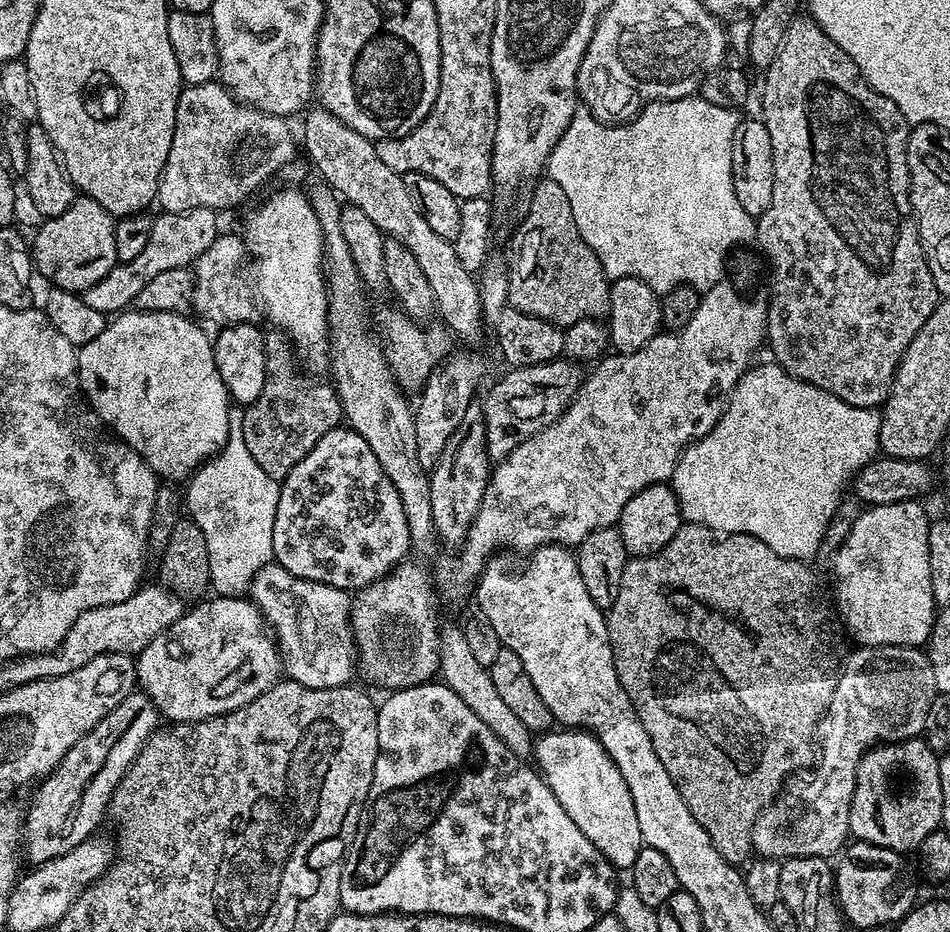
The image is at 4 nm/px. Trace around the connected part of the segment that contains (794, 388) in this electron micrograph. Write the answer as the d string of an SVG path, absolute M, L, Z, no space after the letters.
M769 362L769 364L760 364L757 363L755 367L751 370L745 372L744 376L736 383L734 390L728 396L728 404L724 408L724 413L722 418L718 418L718 422L714 426L714 430L710 430L705 434L702 439L695 441L688 445L685 448L684 453L680 455L680 461L676 463L676 469L672 475L670 481L670 487L674 490L674 494L678 498L680 503L680 514L681 517L689 524L701 524L707 528L713 528L718 534L731 534L734 532L741 532L742 534L750 534L754 538L758 538L762 542L766 542L766 546L770 546L770 550L774 550L774 554L782 554L786 558L791 560L803 560L805 562L811 561L816 555L816 551L819 548L819 543L822 542L823 536L826 534L828 523L831 520L831 516L836 513L836 503L845 495L844 492L844 483L851 481L855 477L856 473L860 471L864 465L869 464L871 460L877 459L878 453L880 452L880 412L874 408L859 408L858 406L850 406L846 402L839 400L834 394L830 394L826 390L822 390L818 386L813 384L807 384L802 382L798 377L791 376L781 364L775 362Z

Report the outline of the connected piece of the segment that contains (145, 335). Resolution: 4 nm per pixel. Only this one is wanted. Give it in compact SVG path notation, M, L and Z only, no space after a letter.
M125 310L109 319L94 342L79 345L76 353L80 391L88 405L141 456L151 472L168 482L187 481L228 440L230 397L214 362L213 341L199 326L195 319L173 312Z

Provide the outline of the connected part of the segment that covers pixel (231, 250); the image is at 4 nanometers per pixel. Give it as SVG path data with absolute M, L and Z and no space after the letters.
M218 234L194 265L194 302L192 307L201 321L209 320L215 326L251 324L259 321L262 309L254 295L253 285L244 277L246 249L239 235Z

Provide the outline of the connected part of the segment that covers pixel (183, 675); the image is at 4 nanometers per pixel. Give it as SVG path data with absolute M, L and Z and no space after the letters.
M213 595L212 600L208 599L201 599L197 608L189 607L178 622L174 622L174 626L158 634L158 638L154 638L154 642L150 642L150 646L143 648L135 657L139 691L151 698L157 713L168 719L165 721L191 722L225 716L228 712L245 708L281 679L279 647L251 599L217 595Z

